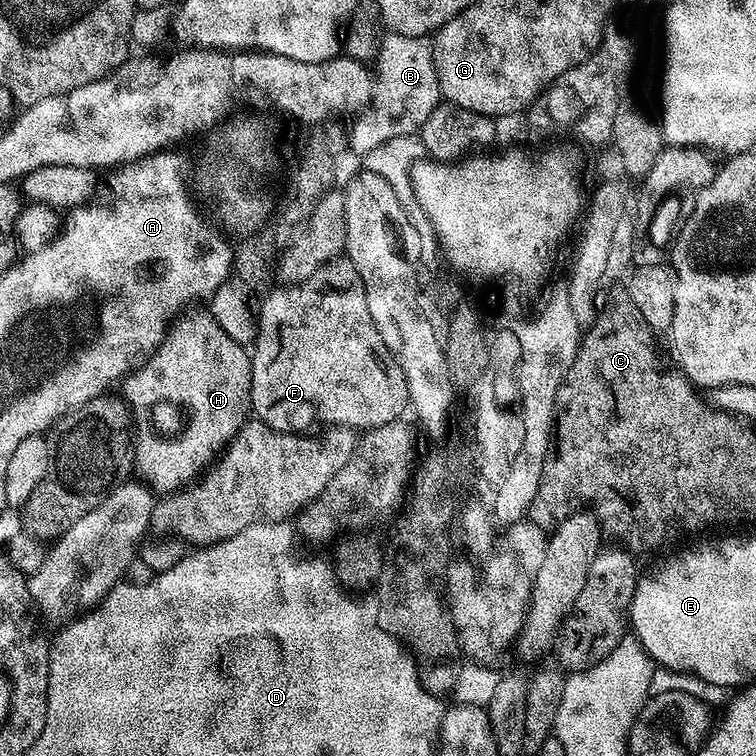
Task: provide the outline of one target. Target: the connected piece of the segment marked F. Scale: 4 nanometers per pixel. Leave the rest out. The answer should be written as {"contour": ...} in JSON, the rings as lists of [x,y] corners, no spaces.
{"contour":[[[337,258],[329,264],[323,264],[312,276],[308,276],[299,284],[276,286],[276,289],[264,300],[264,305],[258,308],[258,331],[254,341],[254,347],[250,352],[252,358],[252,407],[255,419],[261,420],[266,426],[276,431],[291,433],[307,433],[311,424],[321,420],[324,426],[343,426],[357,430],[367,430],[386,426],[390,422],[401,419],[409,407],[408,382],[406,374],[402,370],[396,355],[386,346],[382,340],[382,334],[378,334],[378,326],[374,326],[374,318],[370,318],[370,310],[366,306],[366,286],[362,286],[362,274],[346,258]]]}

